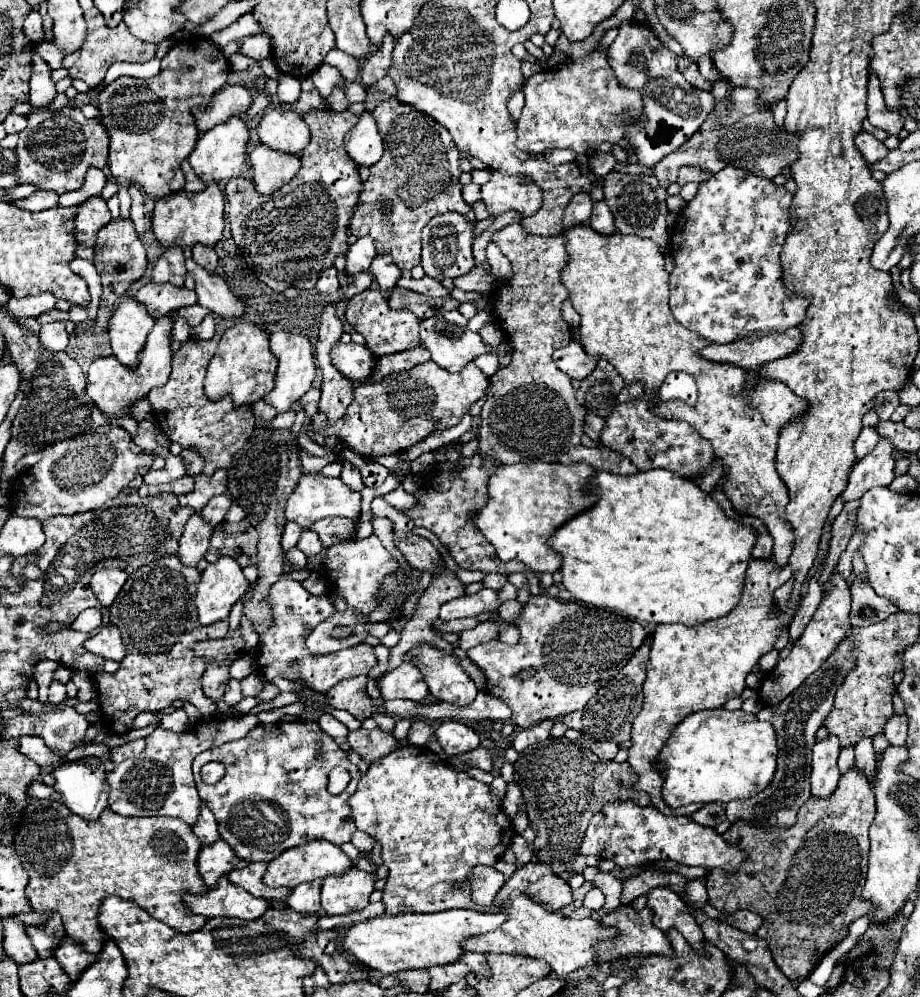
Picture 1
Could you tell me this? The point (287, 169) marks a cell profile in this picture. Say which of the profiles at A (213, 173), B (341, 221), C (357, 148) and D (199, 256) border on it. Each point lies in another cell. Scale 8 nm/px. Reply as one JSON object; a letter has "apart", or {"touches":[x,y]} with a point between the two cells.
{"A":{"touches":[248,161]},"B":{"touches":[281,185]},"C":"apart","D":"apart"}

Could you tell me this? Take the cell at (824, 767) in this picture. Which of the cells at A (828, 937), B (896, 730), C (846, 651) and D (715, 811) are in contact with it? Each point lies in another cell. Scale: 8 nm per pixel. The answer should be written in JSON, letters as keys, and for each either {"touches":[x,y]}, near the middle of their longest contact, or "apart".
{"A":{"touches":[831,793]},"B":"apart","C":{"touches":[811,768]},"D":"apart"}

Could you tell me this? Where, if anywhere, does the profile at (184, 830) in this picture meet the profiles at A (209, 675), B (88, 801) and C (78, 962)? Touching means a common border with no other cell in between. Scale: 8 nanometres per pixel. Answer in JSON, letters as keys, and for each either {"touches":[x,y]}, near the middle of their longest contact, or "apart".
{"A":"apart","B":{"touches":[80,815]},"C":{"touches":[80,945]}}

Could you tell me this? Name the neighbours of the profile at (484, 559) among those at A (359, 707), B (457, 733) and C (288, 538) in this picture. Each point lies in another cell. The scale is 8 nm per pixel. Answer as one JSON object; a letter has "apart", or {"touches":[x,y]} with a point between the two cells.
{"A":"apart","B":"apart","C":"apart"}

